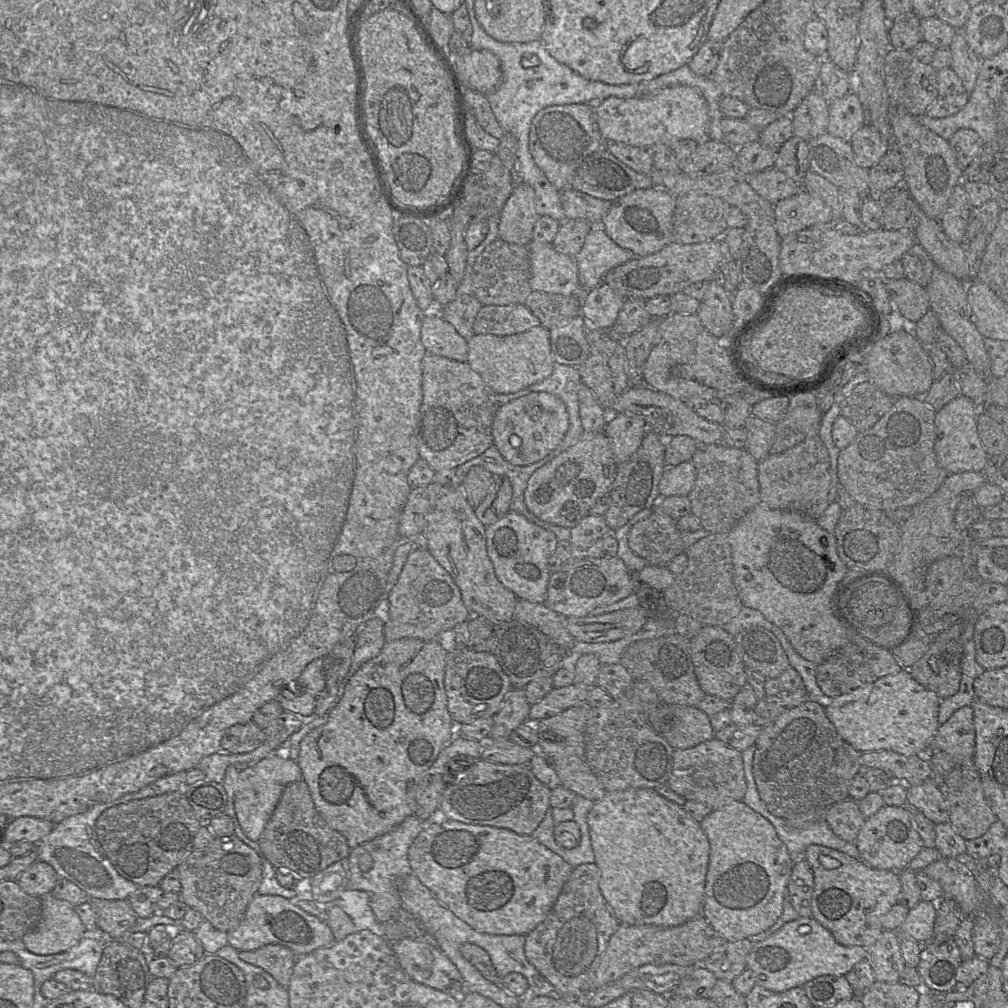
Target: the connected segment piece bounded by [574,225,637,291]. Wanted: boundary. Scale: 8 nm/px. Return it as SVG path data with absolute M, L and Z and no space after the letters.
M594 225L582 249L574 257L578 267L580 289L590 291L599 286L605 274L637 256L618 246L600 225Z

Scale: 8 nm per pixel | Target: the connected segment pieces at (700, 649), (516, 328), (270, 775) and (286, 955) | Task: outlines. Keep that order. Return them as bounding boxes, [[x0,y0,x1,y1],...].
[[690,626,747,702],[474,305,540,336],[234,753,302,841],[239,944,298,989]]

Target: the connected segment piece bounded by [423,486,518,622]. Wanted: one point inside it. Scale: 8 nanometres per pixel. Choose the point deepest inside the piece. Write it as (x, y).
(456, 539)

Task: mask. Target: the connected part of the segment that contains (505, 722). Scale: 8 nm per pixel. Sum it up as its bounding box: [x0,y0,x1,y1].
[489,688,531,739]

